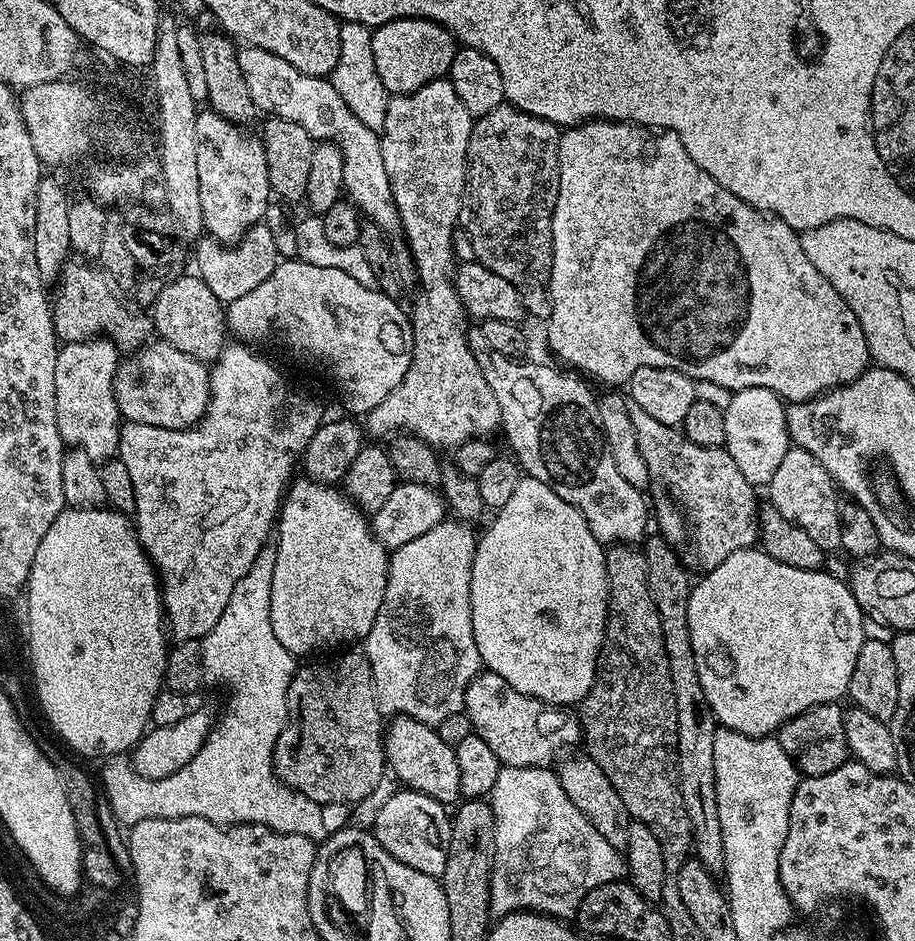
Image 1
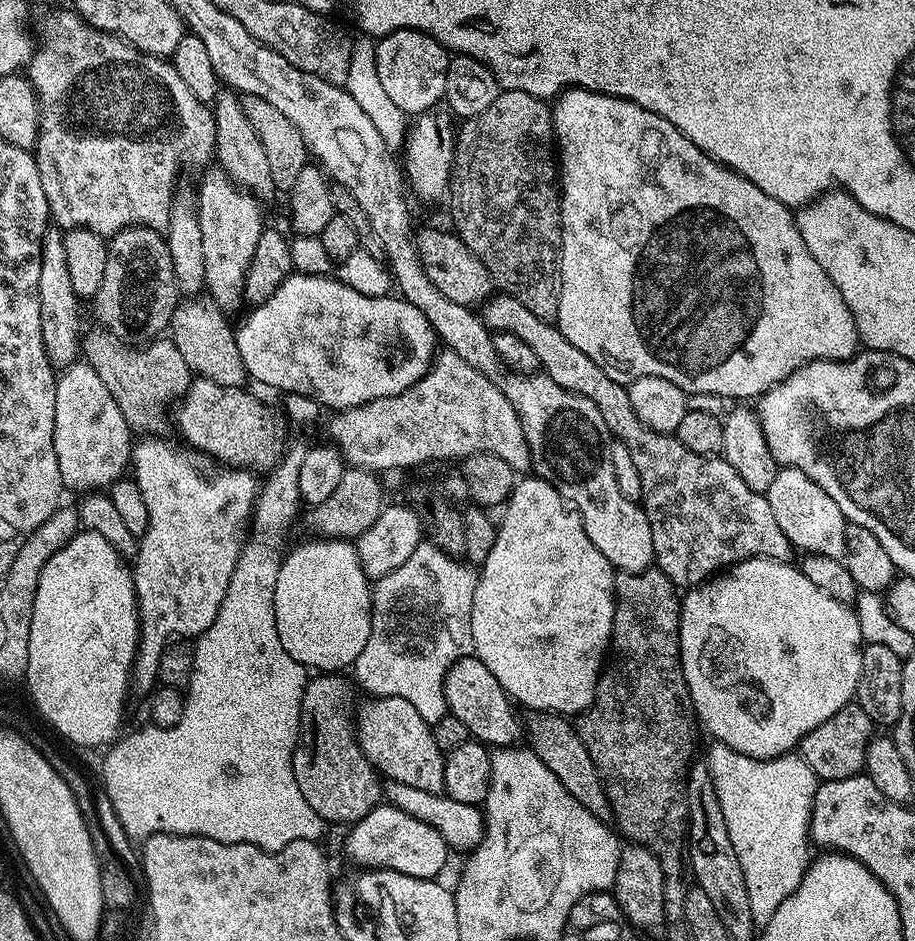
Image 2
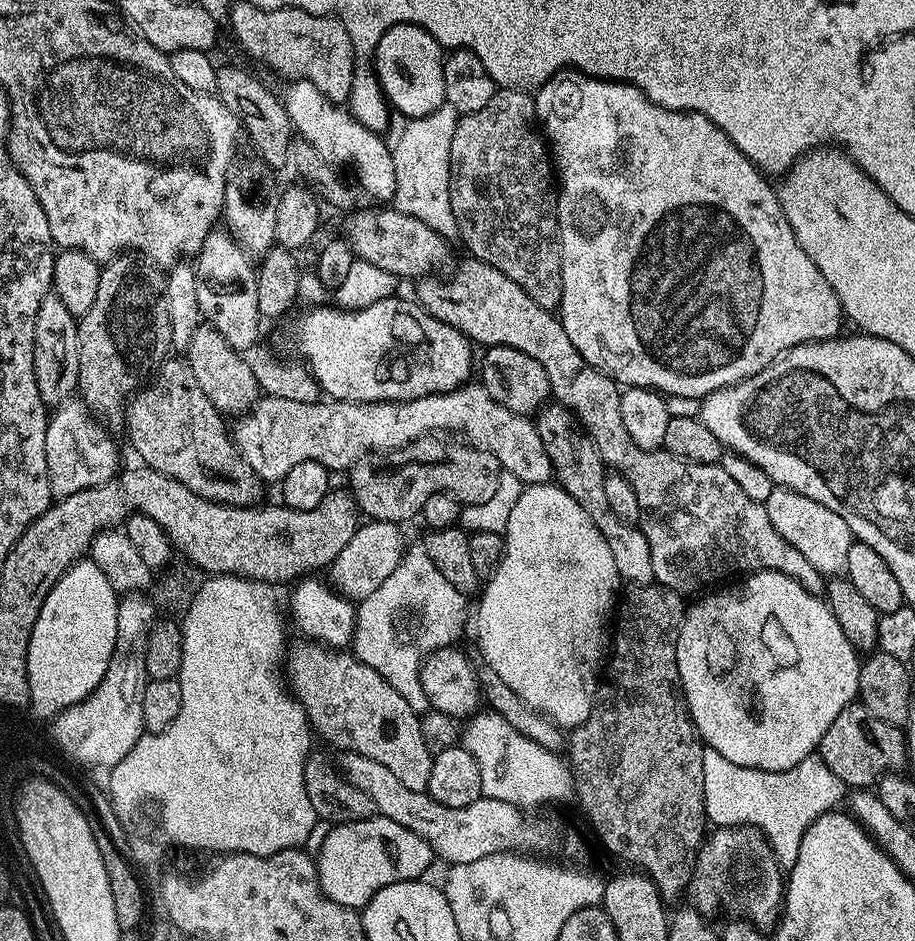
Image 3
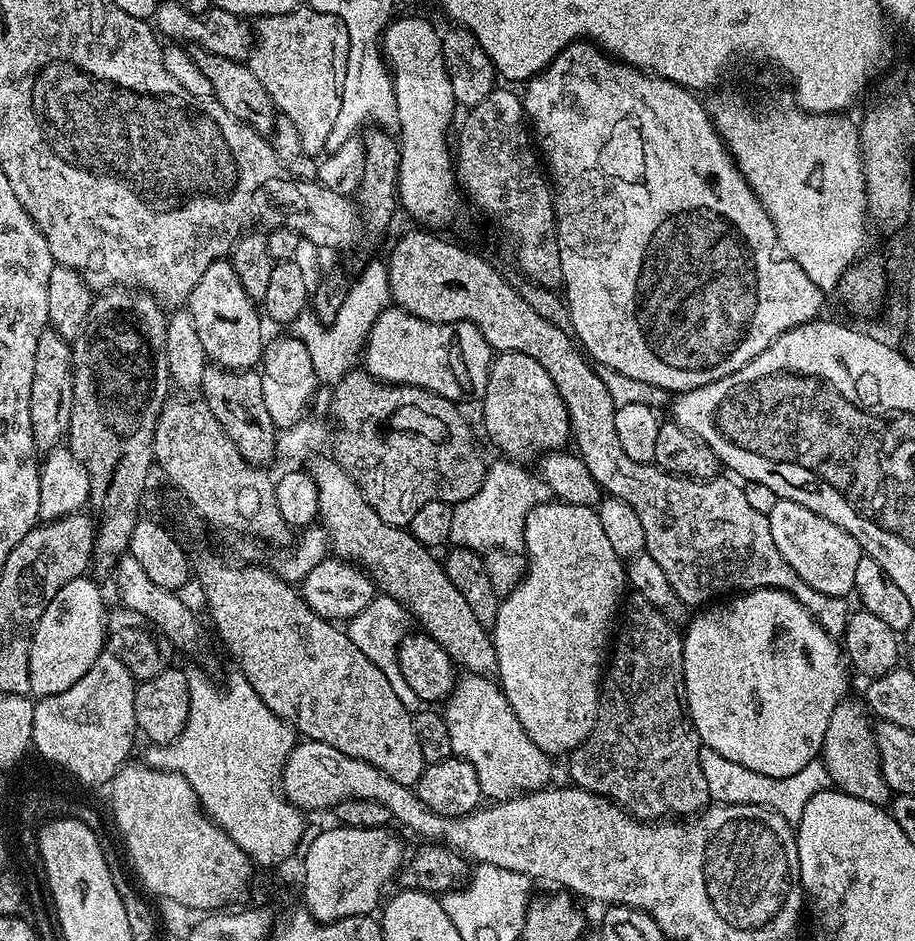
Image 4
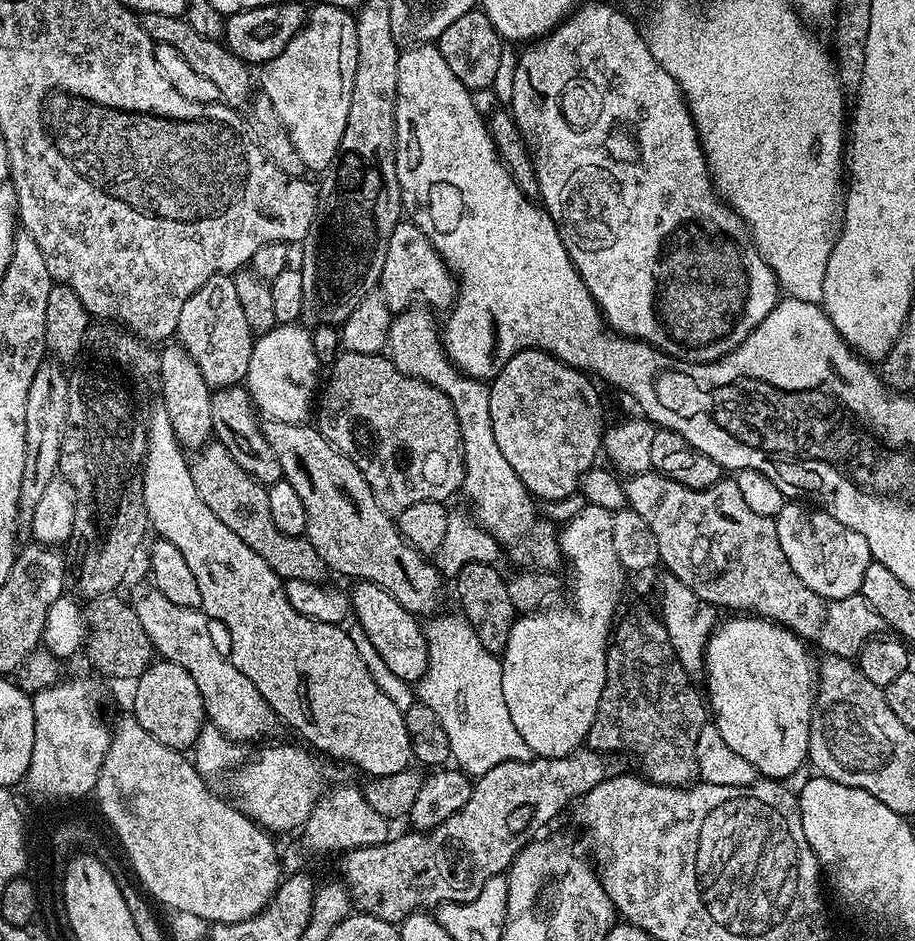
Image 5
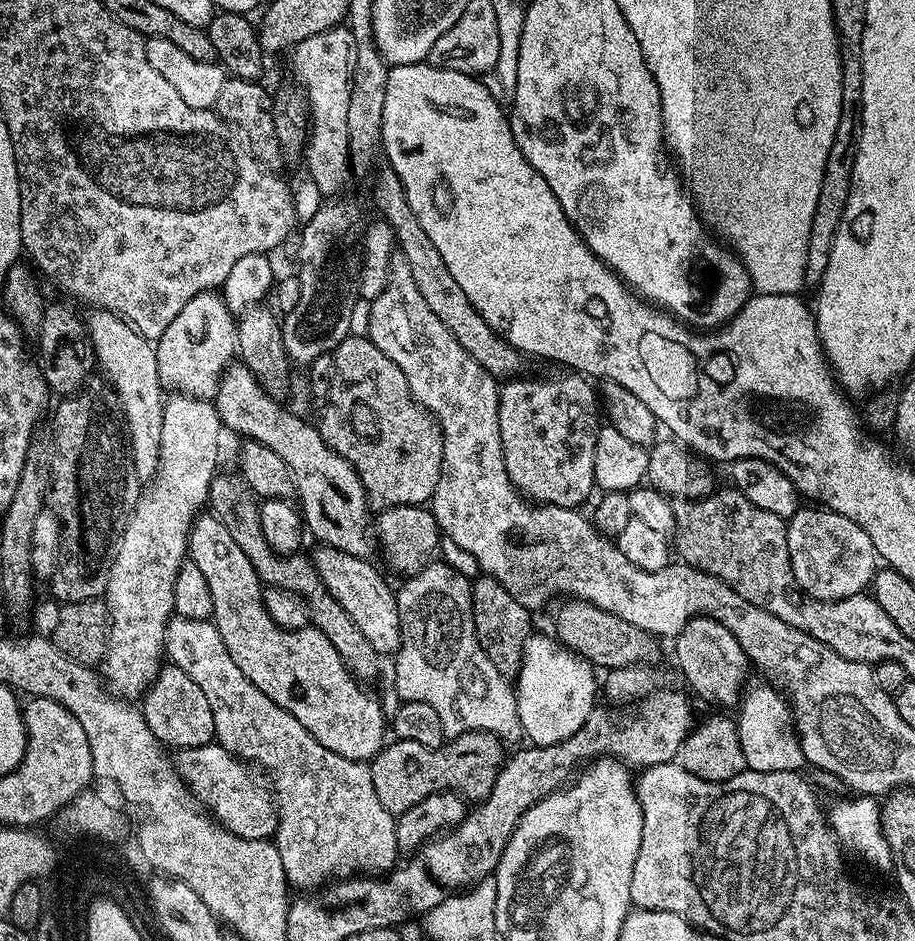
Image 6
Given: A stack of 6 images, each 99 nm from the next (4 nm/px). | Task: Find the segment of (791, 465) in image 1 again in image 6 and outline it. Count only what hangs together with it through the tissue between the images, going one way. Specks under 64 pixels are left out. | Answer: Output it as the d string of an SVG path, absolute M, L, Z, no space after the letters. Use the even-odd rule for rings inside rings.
M802 506L790 517L787 525L792 573L796 585L803 592L819 600L841 600L864 592L871 585L872 578L878 571L878 557L874 550L874 542L870 542L870 534L866 534L866 530L858 526L858 522L850 522L850 518L837 512L829 512L823 506Z

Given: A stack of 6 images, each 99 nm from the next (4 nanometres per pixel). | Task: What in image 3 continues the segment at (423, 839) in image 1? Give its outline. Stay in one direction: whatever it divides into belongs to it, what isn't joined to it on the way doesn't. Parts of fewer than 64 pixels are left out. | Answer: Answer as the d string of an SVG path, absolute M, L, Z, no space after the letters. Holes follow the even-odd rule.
M379 814L369 820L355 820L327 829L320 844L320 856L315 857L316 869L326 898L347 908L363 909L378 890L391 884L419 880L434 861L432 847L414 830L390 822Z

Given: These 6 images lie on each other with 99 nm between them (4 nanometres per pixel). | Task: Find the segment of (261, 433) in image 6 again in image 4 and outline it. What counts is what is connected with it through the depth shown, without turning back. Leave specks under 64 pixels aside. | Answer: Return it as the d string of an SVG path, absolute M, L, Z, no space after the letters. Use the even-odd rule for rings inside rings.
M317 455L312 462L312 465L307 465L306 471L312 476L316 487L318 510L320 511L318 520L324 533L328 535L331 551L339 559L347 560L363 568L372 577L372 582L377 589L383 595L385 592L389 596L387 598L389 601L407 609L411 619L413 616L421 624L417 625L422 629L424 635L434 638L434 642L438 642L438 646L442 646L442 650L446 650L446 654L457 669L474 676L495 677L498 673L496 644L492 640L489 629L484 628L482 622L478 622L478 618L474 618L474 610L470 610L470 605L466 603L466 598L462 598L458 586L454 586L454 582L450 582L443 563L439 559L435 560L431 556L433 553L421 544L408 528L396 528L392 524L382 522L382 518L378 518L378 514L372 509L370 502L366 502L362 490L354 482L354 478L350 478L350 474L346 474L346 470L342 470L342 466L331 455Z

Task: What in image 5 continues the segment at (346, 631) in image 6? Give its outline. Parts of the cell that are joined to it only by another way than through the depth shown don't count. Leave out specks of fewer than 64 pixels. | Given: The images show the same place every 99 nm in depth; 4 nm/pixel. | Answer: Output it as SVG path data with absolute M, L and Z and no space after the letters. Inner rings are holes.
M209 442L195 456L190 467L194 486L198 494L202 494L202 502L206 502L206 506L218 514L220 521L230 526L230 530L234 530L242 542L246 542L246 546L250 546L250 550L254 550L254 554L258 554L258 558L262 558L262 562L266 562L266 566L274 570L281 581L302 578L306 582L319 584L325 579L324 575L329 575L330 569L324 565L322 558L318 558L318 550L314 550L310 541L304 536L282 534L282 530L274 526L274 520L270 518L267 487L246 474L246 470L242 470L242 466L230 458L230 450L226 450L226 446Z

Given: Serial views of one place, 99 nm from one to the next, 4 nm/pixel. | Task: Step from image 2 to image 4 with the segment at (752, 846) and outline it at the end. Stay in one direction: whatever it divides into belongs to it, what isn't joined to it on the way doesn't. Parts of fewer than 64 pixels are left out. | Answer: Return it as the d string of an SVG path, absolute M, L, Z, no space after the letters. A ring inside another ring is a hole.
M701 747L700 761L702 762L702 774L706 774L706 786L708 795L713 801L722 804L761 804L772 808L782 818L790 822L802 818L802 810L806 810L806 802L816 792L821 792L829 787L828 768L823 759L817 758L806 762L798 774L790 774L786 778L770 778L766 774L758 774L754 770L746 770L746 766L738 766L738 762L730 762L730 758L722 758L712 748Z

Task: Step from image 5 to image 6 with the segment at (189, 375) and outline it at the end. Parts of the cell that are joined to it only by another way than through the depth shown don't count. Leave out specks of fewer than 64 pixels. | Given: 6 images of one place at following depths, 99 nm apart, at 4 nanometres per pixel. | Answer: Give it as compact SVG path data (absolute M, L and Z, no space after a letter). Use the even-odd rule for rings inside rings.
M176 394L165 403L160 435L160 461L156 474L141 491L140 501L130 514L120 545L116 547L114 562L110 566L106 590L102 597L108 608L110 625L108 646L104 649L102 661L102 680L108 691L119 696L121 700L139 701L156 681L156 675L161 670L162 661L166 656L166 626L174 615L174 586L180 568L186 563L188 556L188 536L192 533L192 521L201 515L203 508L200 507L208 504L212 479L218 475L216 463L220 460L220 432L222 433L222 425L213 401Z

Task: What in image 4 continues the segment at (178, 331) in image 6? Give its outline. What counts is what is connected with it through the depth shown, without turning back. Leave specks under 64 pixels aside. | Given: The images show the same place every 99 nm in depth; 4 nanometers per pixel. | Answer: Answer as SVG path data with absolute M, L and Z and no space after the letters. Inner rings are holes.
M227 259L214 262L210 270L198 278L198 286L194 286L187 298L186 310L194 318L194 330L198 330L202 350L213 365L233 370L252 370L261 363L266 343L266 335L260 329L262 316L257 301L251 300L246 290L242 290L242 282L238 282L238 274L234 274Z

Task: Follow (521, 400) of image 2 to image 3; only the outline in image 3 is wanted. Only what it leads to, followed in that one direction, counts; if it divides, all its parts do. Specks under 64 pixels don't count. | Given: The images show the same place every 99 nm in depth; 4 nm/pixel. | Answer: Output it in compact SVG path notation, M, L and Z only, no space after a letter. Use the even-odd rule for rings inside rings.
M552 402L540 409L534 423L542 438L542 446L546 446L546 454L552 463L555 483L564 488L566 494L570 498L574 498L576 504L583 506L586 514L590 514L592 525L598 526L600 536L606 538L608 552L614 554L617 577L621 581L629 580L629 585L632 586L653 583L656 575L654 574L654 566L650 562L650 542L646 542L646 534L642 534L642 530L636 524L627 524L622 518L618 518L618 514L614 514L610 510L610 506L606 502L606 465L598 454L594 442L588 437L588 431L580 425L580 420L566 406Z

